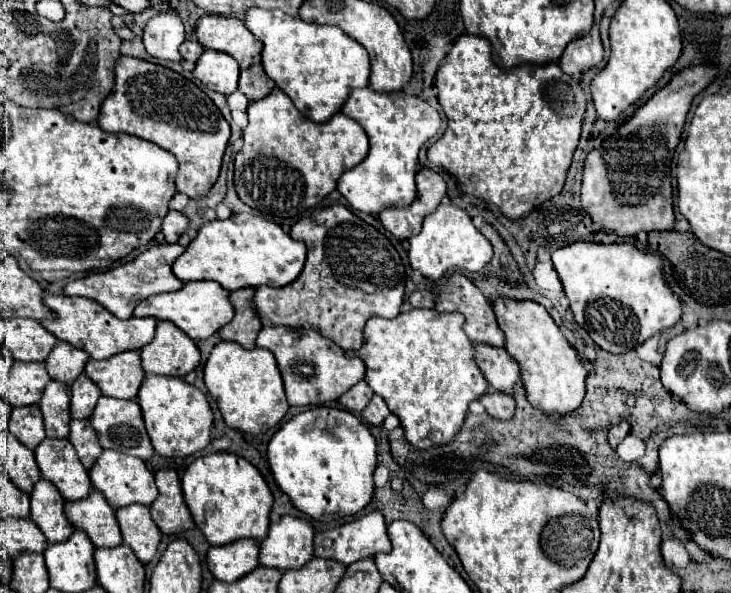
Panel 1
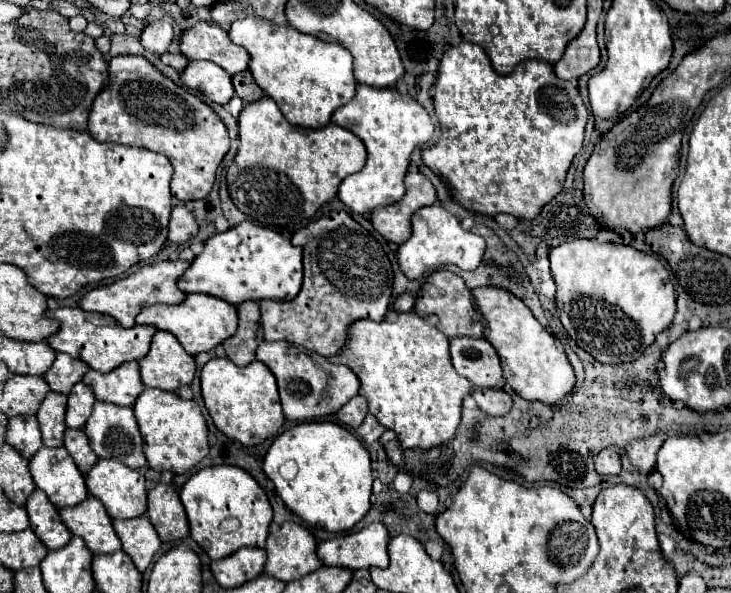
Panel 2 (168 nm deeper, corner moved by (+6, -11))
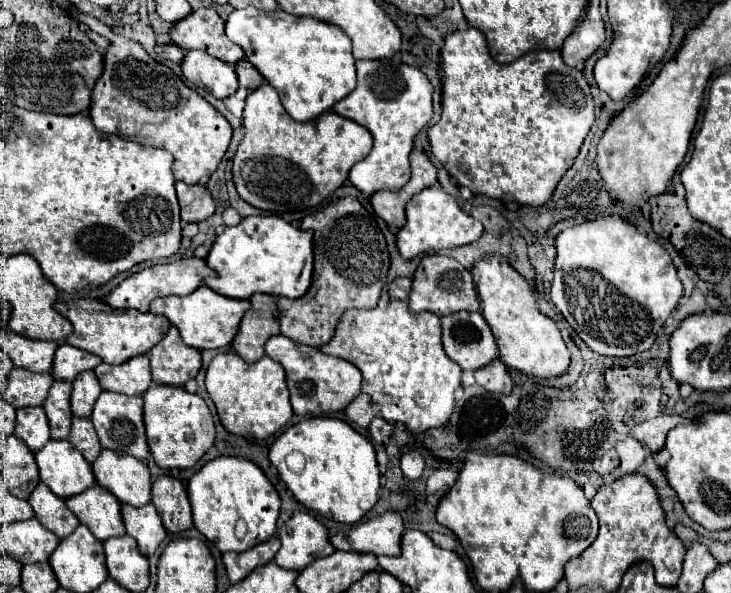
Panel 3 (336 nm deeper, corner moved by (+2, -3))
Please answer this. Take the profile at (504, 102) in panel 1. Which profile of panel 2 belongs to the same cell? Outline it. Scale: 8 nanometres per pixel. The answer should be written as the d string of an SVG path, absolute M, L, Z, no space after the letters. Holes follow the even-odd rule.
M461 41L459 45L455 47L449 47L445 53L443 53L443 59L439 63L439 75L437 75L437 81L435 81L435 95L433 95L433 101L437 101L437 121L441 125L441 137L439 141L425 149L423 151L423 163L437 175L445 181L445 185L449 187L451 195L459 201L461 207L465 209L473 209L475 213L481 213L481 215L499 215L499 213L509 213L517 219L533 219L535 215L539 215L539 211L543 209L543 205L547 205L563 187L565 183L565 175L567 175L567 169L573 161L573 157L581 151L581 143L583 143L583 131L585 131L585 123L587 123L587 117L589 117L589 111L585 107L585 103L581 101L581 95L579 95L579 89L577 89L577 81L563 81L559 79L555 73L553 73L553 65L547 63L547 61L523 61L519 63L513 73L509 75L499 75L495 73L495 69L491 67L491 61L487 59L487 53L483 51L483 47L475 45L475 43L469 43L469 41ZM547 79L549 79L549 115L547 115L547 109L543 105L543 99L541 99L541 91L547 87Z

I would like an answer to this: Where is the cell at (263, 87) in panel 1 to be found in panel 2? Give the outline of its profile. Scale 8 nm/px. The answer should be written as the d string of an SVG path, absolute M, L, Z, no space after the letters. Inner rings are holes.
M241 71L233 77L233 87L235 87L235 93L247 101L247 103L253 103L253 101L259 101L265 97L263 89L255 83L255 79L251 77L249 71Z

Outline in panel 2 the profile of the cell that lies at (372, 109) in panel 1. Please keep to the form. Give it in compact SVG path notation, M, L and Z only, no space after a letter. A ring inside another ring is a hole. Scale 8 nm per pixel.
M359 85L355 97L347 105L339 107L333 113L331 121L355 133L367 147L365 167L359 173L343 179L339 187L339 199L353 213L361 213L367 217L375 207L397 203L405 195L403 177L407 173L413 149L425 145L435 131L435 125L425 107L421 107L411 95L401 95L395 87L375 89Z

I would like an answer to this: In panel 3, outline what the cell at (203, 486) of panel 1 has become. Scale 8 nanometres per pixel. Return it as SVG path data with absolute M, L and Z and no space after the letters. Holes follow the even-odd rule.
M217 457L205 463L187 485L193 523L221 553L247 551L275 535L279 517L279 495L265 473L243 457Z

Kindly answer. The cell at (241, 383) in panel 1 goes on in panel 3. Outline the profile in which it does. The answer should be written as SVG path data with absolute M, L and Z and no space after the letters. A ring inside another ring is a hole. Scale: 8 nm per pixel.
M221 351L207 367L205 385L217 407L221 425L233 435L265 439L277 433L293 415L289 405L289 389L285 385L285 371L267 355L257 363L245 363L237 353Z

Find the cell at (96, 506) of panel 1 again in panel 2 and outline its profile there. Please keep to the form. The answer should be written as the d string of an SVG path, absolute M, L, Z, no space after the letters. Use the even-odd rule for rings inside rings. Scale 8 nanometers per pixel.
M87 497L75 507L59 509L59 515L73 535L85 539L91 553L113 553L121 549L121 541L111 523L113 519L107 515L99 499Z

